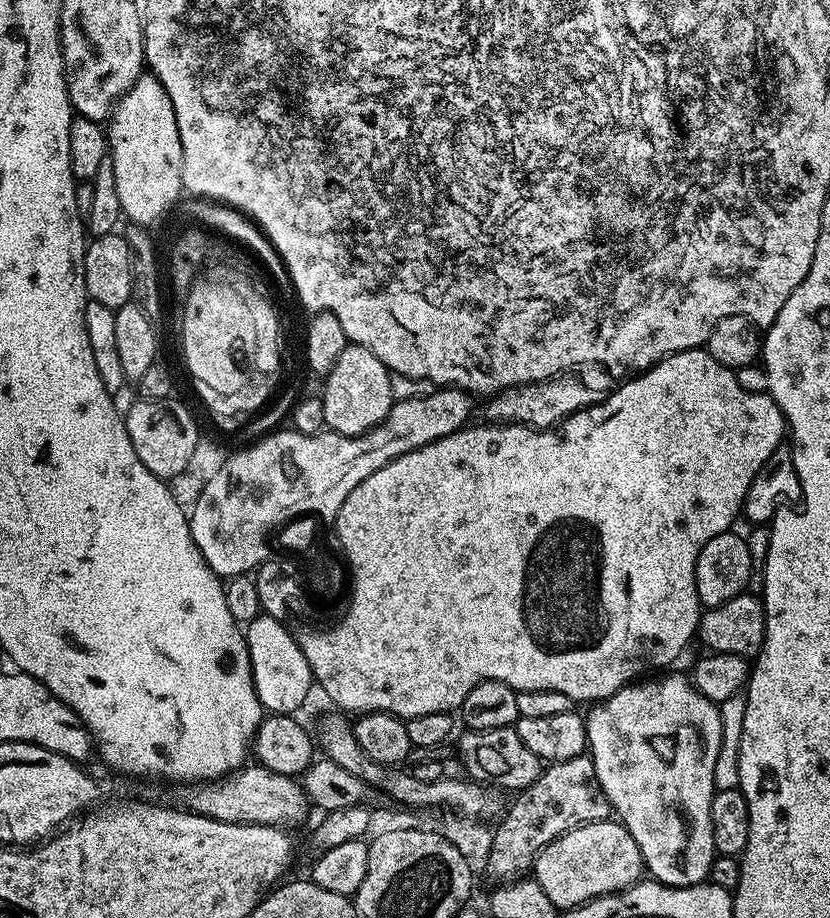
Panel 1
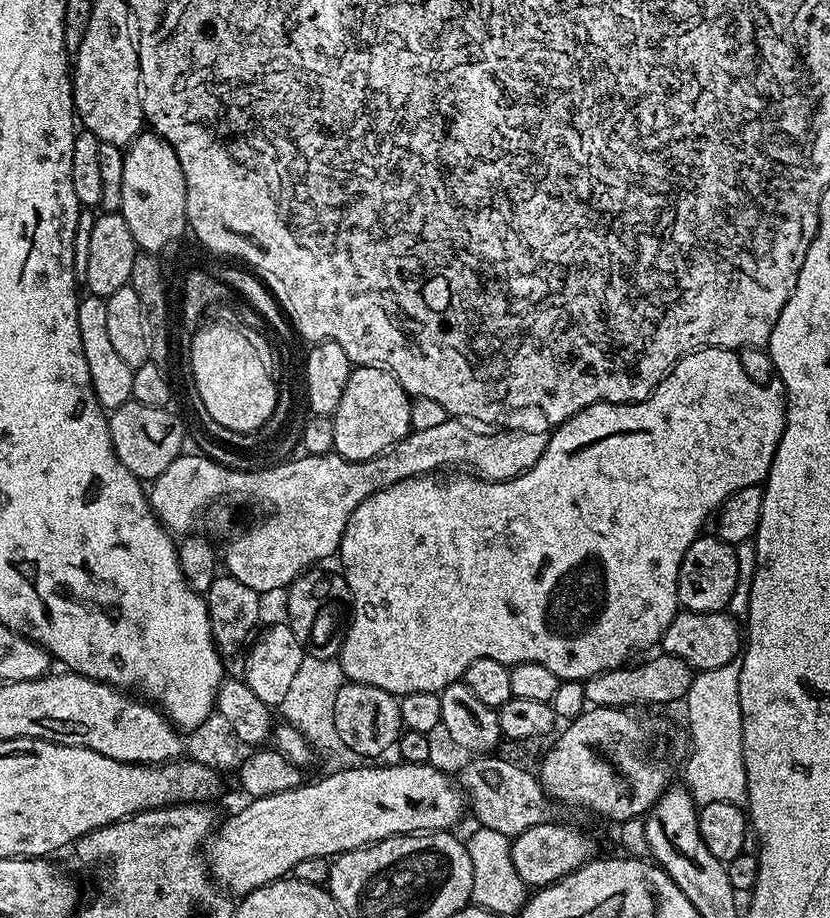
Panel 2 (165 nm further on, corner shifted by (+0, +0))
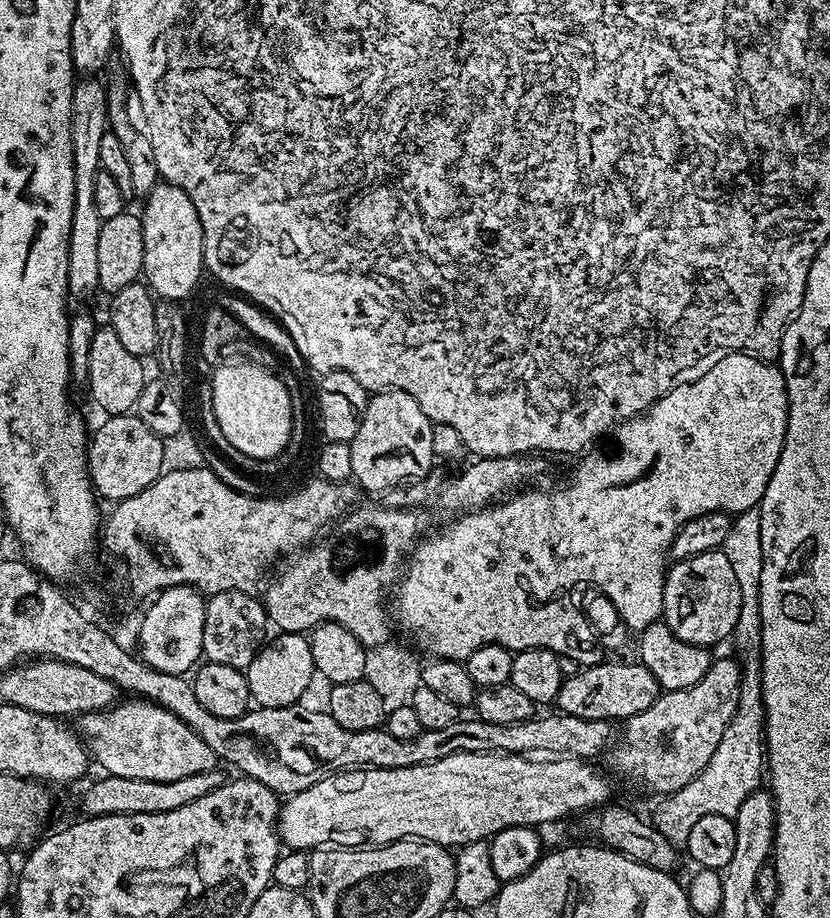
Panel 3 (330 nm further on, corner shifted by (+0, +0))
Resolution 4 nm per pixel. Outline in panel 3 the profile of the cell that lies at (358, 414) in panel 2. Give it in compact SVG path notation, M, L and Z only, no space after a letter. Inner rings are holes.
M395 390L375 393L366 406L366 414L362 414L358 434L350 441L352 480L368 484L370 491L380 494L396 485L425 479L434 465L432 425L410 394Z

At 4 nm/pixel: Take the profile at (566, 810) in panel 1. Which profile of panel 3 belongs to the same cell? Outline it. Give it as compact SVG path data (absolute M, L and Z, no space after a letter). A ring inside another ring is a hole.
M713 659L710 670L694 686L673 692L661 691L642 714L623 721L624 737L607 753L608 764L624 780L648 792L671 794L682 790L710 762L718 741L738 704L740 665L735 659Z

